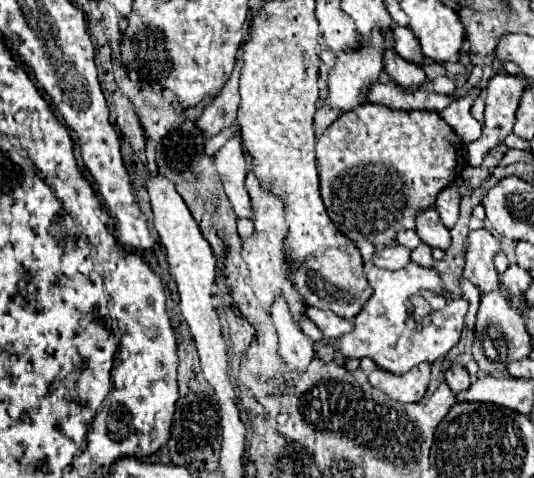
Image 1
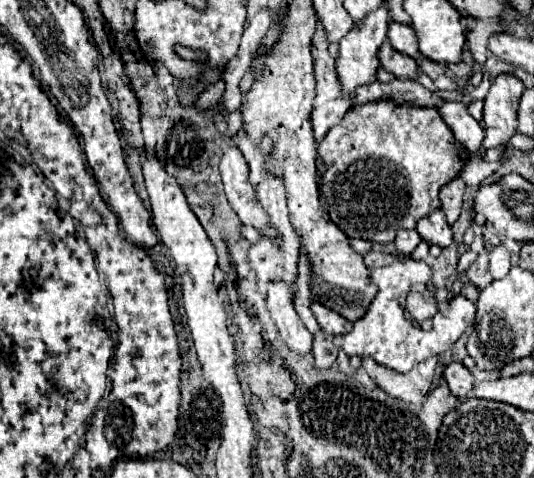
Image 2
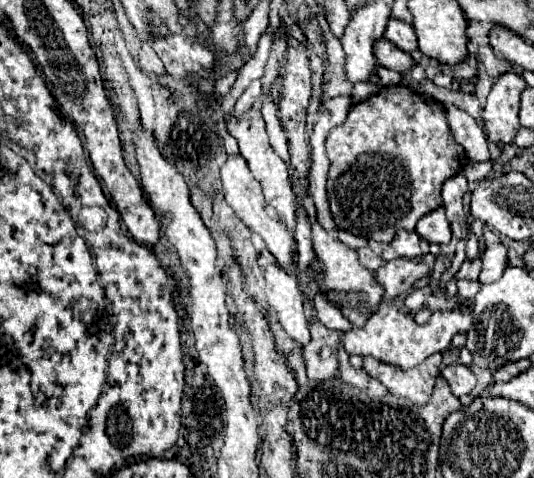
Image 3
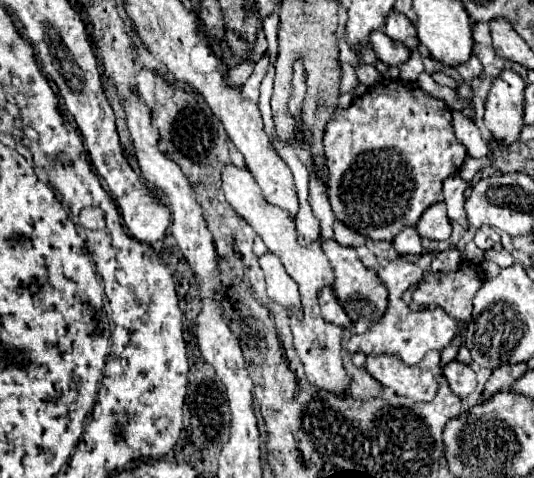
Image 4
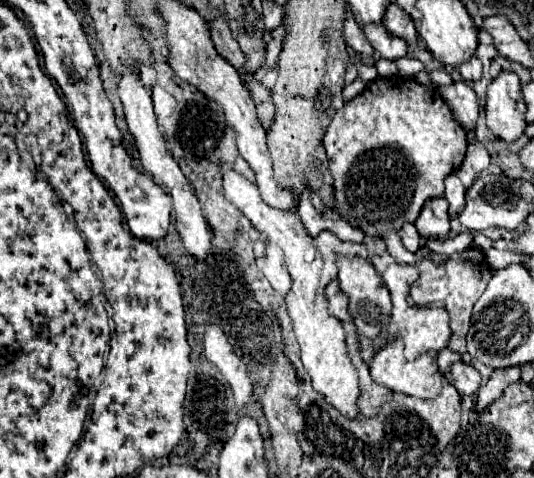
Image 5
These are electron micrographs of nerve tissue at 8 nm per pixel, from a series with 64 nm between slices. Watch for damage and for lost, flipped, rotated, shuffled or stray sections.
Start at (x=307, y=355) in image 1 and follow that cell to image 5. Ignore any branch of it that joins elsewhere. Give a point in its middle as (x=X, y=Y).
(x=272, y=264)

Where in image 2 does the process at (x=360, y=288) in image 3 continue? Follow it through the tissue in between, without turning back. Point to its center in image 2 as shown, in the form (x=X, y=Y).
(x=278, y=106)

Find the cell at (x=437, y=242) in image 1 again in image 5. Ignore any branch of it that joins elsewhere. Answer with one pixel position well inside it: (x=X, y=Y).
(x=433, y=222)

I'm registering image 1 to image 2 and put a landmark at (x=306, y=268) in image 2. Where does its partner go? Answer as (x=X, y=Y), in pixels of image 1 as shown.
(x=306, y=268)

